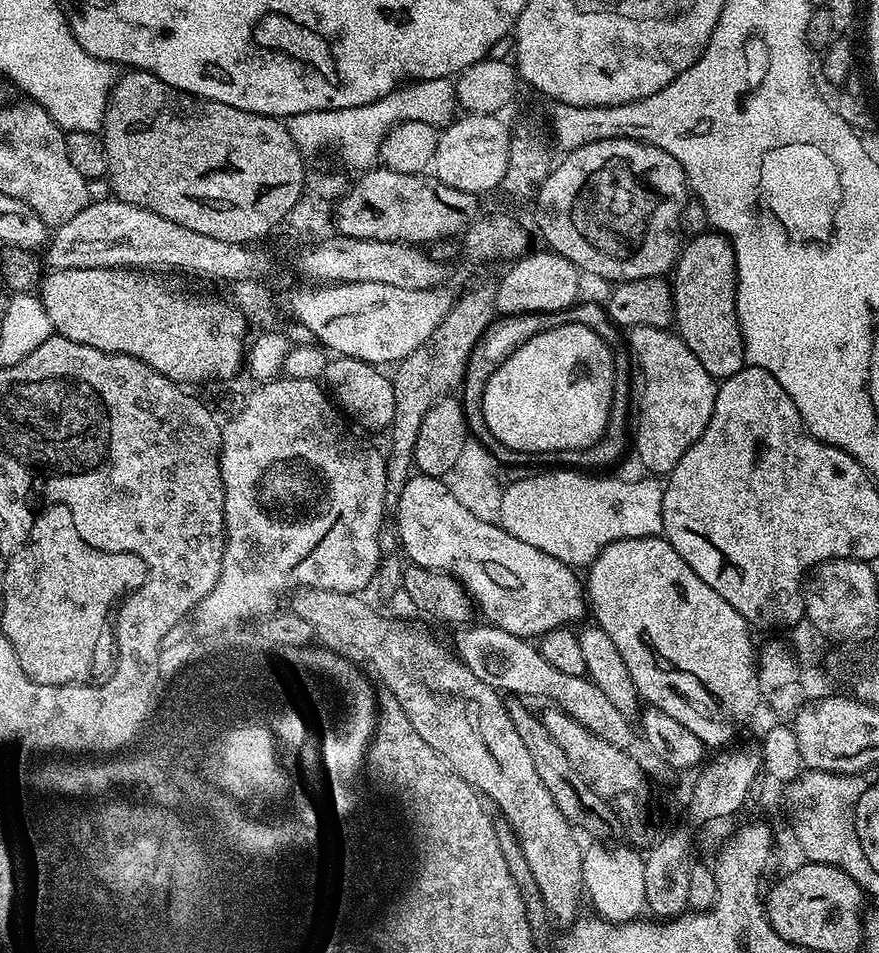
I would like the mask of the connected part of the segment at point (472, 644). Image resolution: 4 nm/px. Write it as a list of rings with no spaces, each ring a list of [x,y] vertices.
[[[473,622],[455,629],[454,651],[476,677],[486,682],[486,686],[501,694],[512,692],[508,694],[516,698],[541,696],[542,699],[548,700],[544,702],[551,702],[561,712],[586,726],[586,730],[590,730],[598,738],[613,739],[612,720],[623,721],[626,715],[602,694],[587,675],[562,674],[562,670],[554,670],[554,666],[550,666],[550,662],[542,658],[539,647],[531,639],[515,636],[487,622],[478,624]]]

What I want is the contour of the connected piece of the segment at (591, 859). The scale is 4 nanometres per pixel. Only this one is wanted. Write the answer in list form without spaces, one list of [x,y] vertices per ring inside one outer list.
[[[594,842],[590,848],[583,849],[583,882],[587,899],[592,900],[597,915],[612,923],[624,923],[637,919],[647,907],[646,887],[644,877],[645,857],[635,848],[626,846],[606,846],[604,842]]]

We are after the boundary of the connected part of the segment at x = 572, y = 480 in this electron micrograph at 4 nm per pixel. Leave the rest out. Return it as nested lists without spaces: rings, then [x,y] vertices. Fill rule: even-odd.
[[[540,470],[535,474],[524,474],[521,480],[516,480],[512,485],[503,489],[501,498],[501,514],[499,525],[510,534],[514,534],[514,538],[522,538],[522,542],[526,542],[529,546],[535,546],[536,549],[542,550],[542,554],[550,554],[550,558],[558,558],[569,566],[587,566],[598,558],[598,554],[606,546],[610,546],[619,540],[626,538],[650,538],[663,533],[664,523],[662,522],[662,498],[664,497],[664,484],[659,479],[648,478],[652,480],[615,480],[614,477],[608,476],[612,474],[589,474],[584,470]]]

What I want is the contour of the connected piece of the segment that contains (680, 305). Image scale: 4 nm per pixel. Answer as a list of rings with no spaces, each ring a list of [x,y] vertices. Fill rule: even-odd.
[[[709,230],[689,239],[676,257],[674,269],[674,328],[694,350],[706,374],[723,382],[746,367],[744,339],[736,313],[736,259],[727,236]]]

